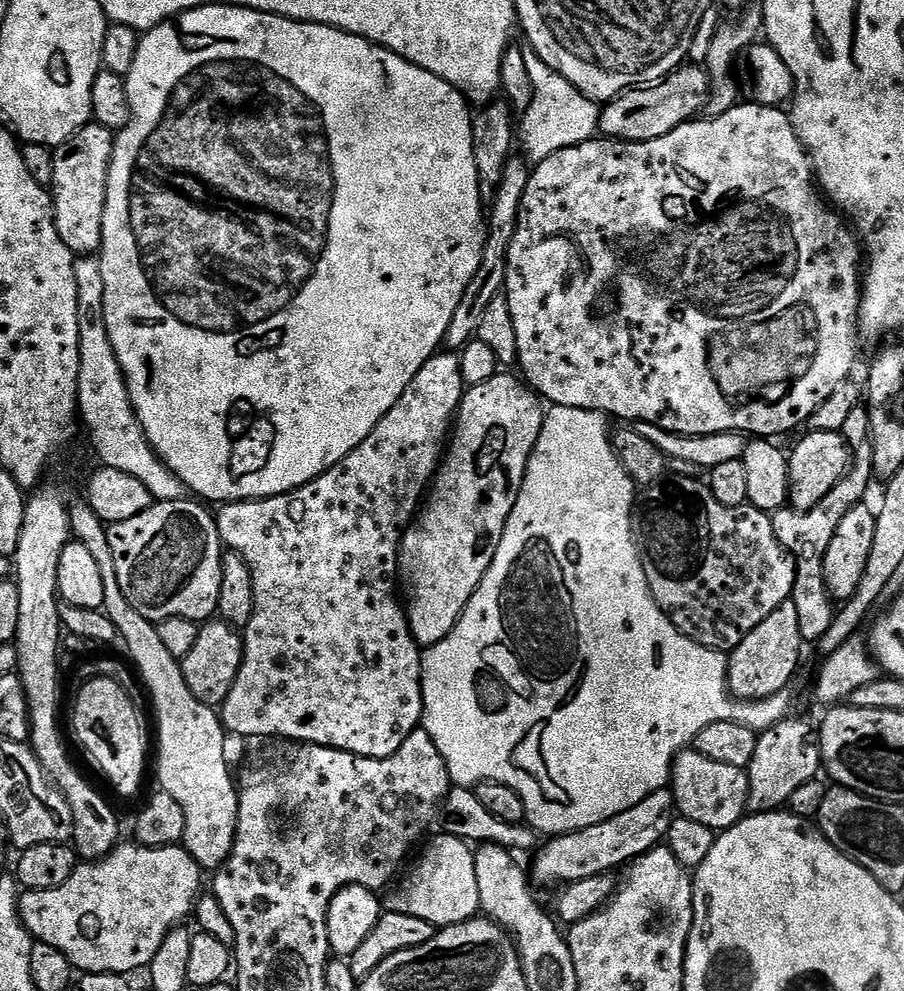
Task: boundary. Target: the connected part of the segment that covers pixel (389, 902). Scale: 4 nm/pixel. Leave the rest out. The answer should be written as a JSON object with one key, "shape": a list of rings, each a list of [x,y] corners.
{"shape":[[[447,834],[439,835],[427,841],[428,849],[415,857],[412,873],[403,877],[404,885],[393,887],[387,893],[389,896],[383,897],[382,904],[389,912],[410,914],[410,918],[422,918],[422,922],[430,922],[442,929],[473,919],[480,912],[480,899],[478,878],[474,875],[476,854],[473,845]]]}

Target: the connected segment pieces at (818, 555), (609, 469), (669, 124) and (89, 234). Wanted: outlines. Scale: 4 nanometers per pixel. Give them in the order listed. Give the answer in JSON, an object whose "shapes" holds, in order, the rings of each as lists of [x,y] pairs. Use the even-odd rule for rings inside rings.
{"shapes":[[[[867,407],[852,408],[844,416],[844,428],[842,435],[845,444],[850,449],[850,467],[844,474],[844,479],[838,481],[834,490],[818,502],[810,510],[801,512],[798,508],[785,506],[777,512],[771,513],[774,534],[778,542],[790,553],[796,562],[796,577],[794,578],[794,590],[791,600],[798,609],[798,630],[802,634],[805,645],[815,645],[830,630],[830,622],[834,622],[837,609],[826,586],[826,574],[824,573],[824,559],[826,550],[830,546],[830,538],[834,538],[834,530],[838,530],[838,522],[846,518],[846,514],[855,504],[861,503],[868,492],[868,483],[873,483],[872,438],[870,436],[870,418]],[[833,607],[833,608],[832,608]]],[[[555,406],[547,409],[540,437],[528,460],[528,469],[514,502],[514,510],[506,522],[502,542],[498,542],[494,562],[490,562],[478,590],[470,598],[454,630],[450,630],[442,642],[431,645],[422,656],[422,727],[426,734],[430,734],[430,738],[434,738],[438,754],[442,754],[448,763],[449,781],[461,788],[471,789],[487,780],[510,786],[510,790],[522,798],[527,823],[540,834],[577,832],[586,826],[606,822],[606,818],[614,818],[614,814],[622,814],[622,810],[638,806],[638,802],[642,802],[642,798],[650,798],[654,790],[669,787],[672,763],[677,754],[685,751],[695,741],[696,735],[710,726],[710,722],[733,720],[742,722],[742,726],[763,730],[789,715],[787,691],[761,700],[735,699],[728,687],[728,656],[714,648],[702,646],[679,632],[674,622],[670,622],[670,618],[658,606],[646,582],[646,570],[640,561],[632,531],[634,485],[616,457],[609,433],[604,433],[604,423],[606,420],[601,413],[590,410]]],[[[681,66],[658,84],[631,89],[605,103],[600,113],[599,131],[613,140],[653,140],[687,124],[705,107],[710,91],[710,76],[703,67]]],[[[89,122],[52,153],[54,178],[50,185],[56,229],[74,254],[99,253],[102,222],[108,193],[108,171],[112,165],[114,134],[106,126]]]]}

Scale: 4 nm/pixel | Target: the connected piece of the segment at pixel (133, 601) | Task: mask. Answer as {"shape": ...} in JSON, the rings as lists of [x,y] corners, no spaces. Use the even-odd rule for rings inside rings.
{"shape":[[[192,498],[174,502],[157,500],[142,510],[142,514],[134,514],[134,518],[107,525],[110,550],[114,554],[114,570],[118,574],[118,583],[122,585],[122,594],[126,594],[130,606],[134,606],[142,618],[153,622],[166,618],[190,618],[197,622],[207,622],[217,615],[225,549],[220,543],[215,515],[203,507],[207,508]]]}

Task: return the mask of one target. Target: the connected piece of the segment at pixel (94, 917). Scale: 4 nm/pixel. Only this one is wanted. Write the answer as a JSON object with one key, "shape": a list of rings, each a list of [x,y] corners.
{"shape":[[[137,842],[123,844],[121,843],[113,848],[107,856],[95,862],[77,863],[74,874],[70,878],[66,878],[66,882],[62,882],[62,886],[54,886],[50,890],[24,890],[19,893],[20,920],[27,926],[28,933],[31,934],[33,941],[46,946],[54,946],[54,950],[62,950],[62,954],[66,954],[66,958],[71,962],[73,969],[84,974],[110,974],[111,972],[129,974],[128,972],[134,971],[135,968],[147,969],[149,962],[154,958],[154,954],[158,952],[158,946],[162,946],[166,934],[173,928],[181,927],[185,923],[184,919],[187,916],[189,919],[193,915],[196,901],[202,895],[202,889],[200,889],[202,869],[200,864],[182,846],[148,848],[146,845]]]}

